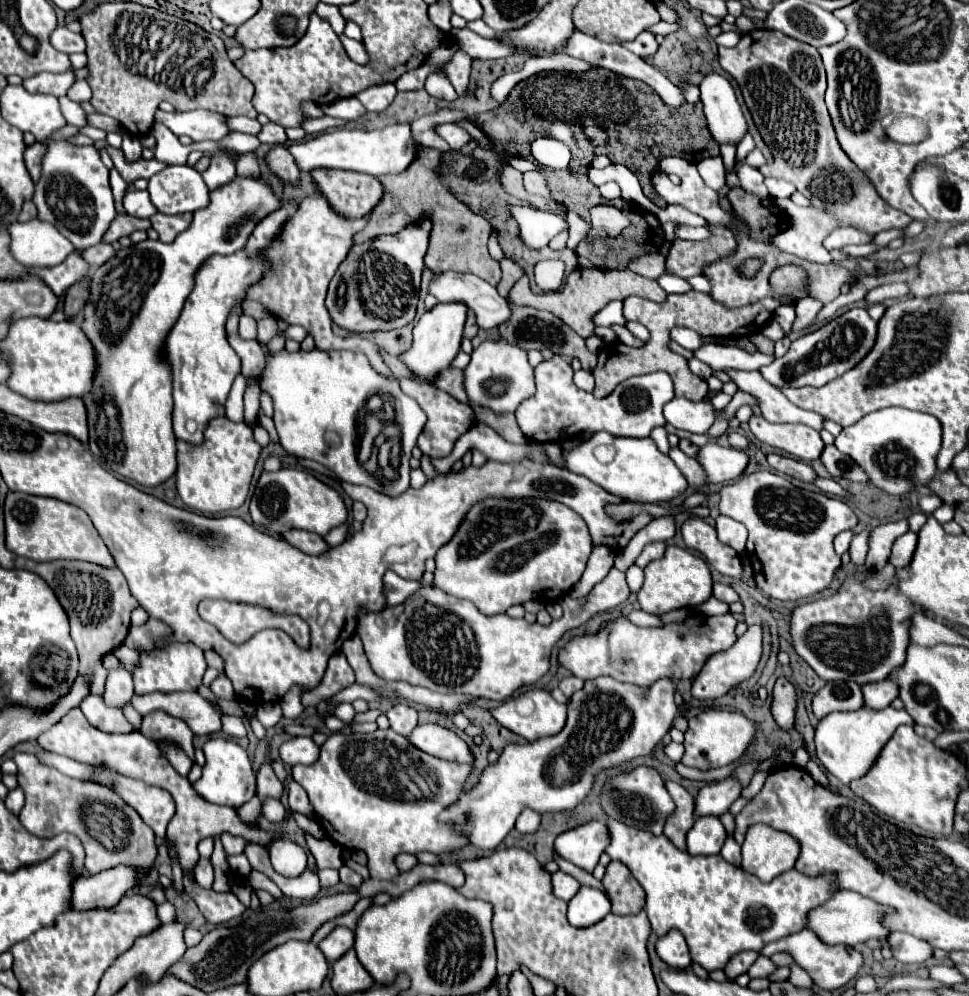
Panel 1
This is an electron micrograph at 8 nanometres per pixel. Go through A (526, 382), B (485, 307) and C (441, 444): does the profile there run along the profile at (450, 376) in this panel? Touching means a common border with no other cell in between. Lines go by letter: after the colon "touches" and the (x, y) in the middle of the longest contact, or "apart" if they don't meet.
A: touches (465, 388)
B: apart
C: touches (448, 393)

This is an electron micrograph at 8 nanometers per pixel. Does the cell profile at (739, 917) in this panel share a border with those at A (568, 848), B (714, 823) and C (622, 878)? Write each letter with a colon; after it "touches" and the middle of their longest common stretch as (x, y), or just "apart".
A: touches (609, 834)
B: touches (701, 854)
C: touches (634, 878)

